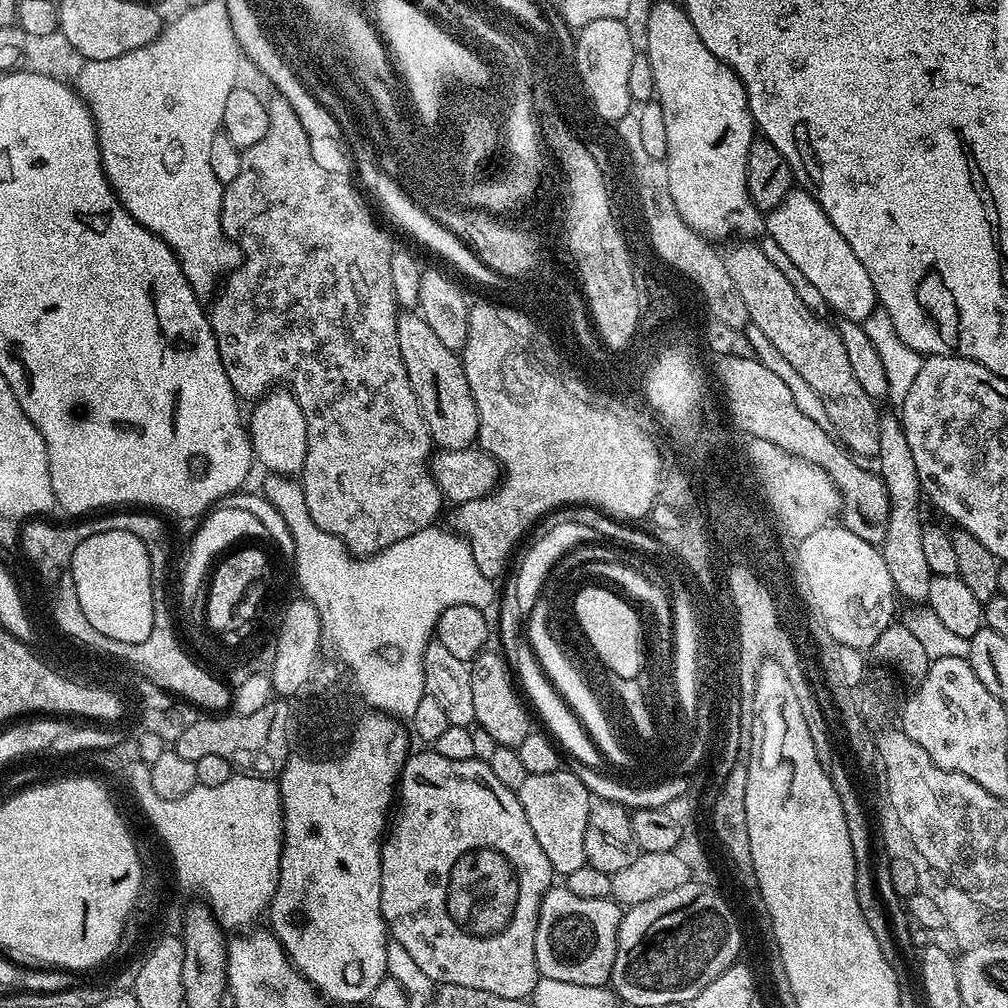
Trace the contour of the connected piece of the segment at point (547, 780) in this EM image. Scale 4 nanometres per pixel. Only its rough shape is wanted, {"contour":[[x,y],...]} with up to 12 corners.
{"contour":[[570,770],[528,776],[526,822],[568,877],[586,861],[590,794]]}

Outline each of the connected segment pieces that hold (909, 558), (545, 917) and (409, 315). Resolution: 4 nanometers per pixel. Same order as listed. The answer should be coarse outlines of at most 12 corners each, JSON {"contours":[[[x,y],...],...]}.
{"contours":[[[895,415],[881,419],[882,545],[899,597],[927,601],[922,485]],[[542,898],[534,934],[541,977],[605,987],[621,905]],[[417,311],[398,348],[433,443],[477,441],[461,357]]]}

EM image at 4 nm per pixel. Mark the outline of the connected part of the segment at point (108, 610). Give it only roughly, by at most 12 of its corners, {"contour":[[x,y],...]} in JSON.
{"contour":[[126,530],[93,534],[70,571],[87,627],[127,644],[154,626],[152,563]]}

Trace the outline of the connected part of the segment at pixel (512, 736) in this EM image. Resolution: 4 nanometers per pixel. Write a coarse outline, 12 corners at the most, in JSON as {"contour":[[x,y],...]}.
{"contour":[[509,661],[470,664],[476,724],[516,749],[533,731]]}

